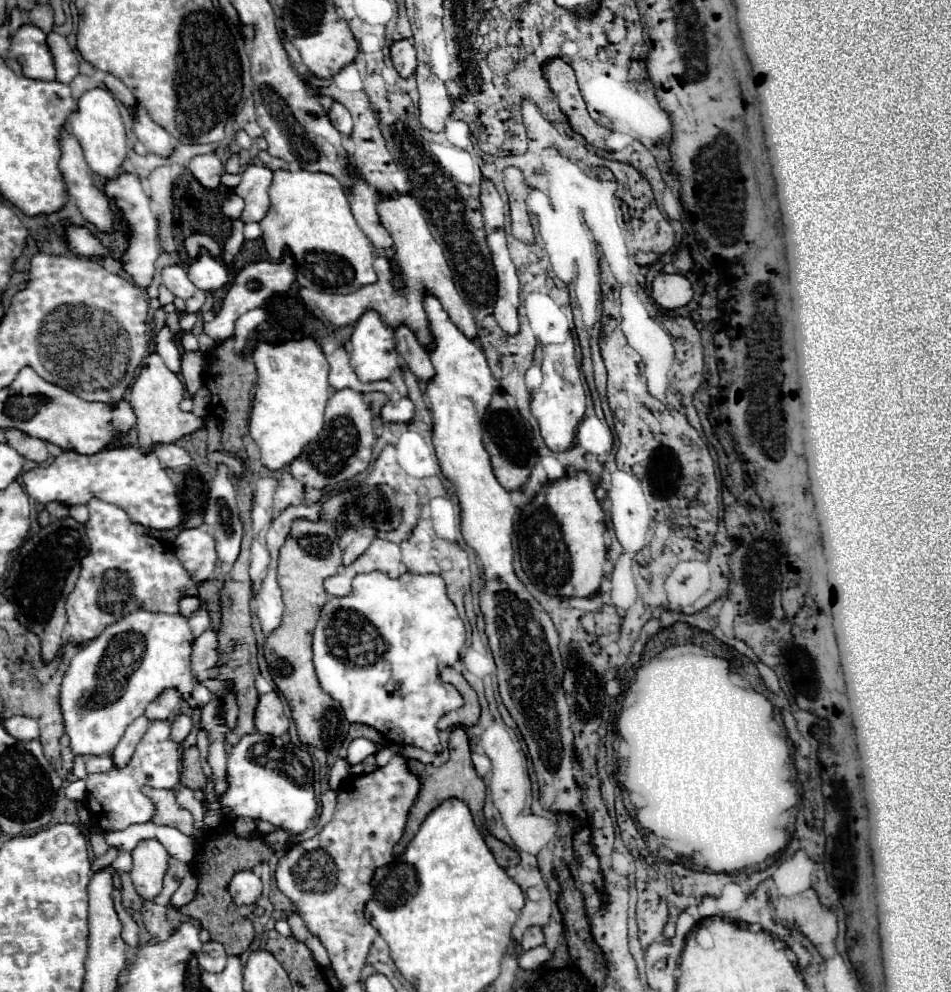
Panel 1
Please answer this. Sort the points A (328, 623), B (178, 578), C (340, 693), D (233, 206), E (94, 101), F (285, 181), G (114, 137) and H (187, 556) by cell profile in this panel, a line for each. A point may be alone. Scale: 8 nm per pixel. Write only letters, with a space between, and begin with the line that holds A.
A C
B
D
E G
F
H

